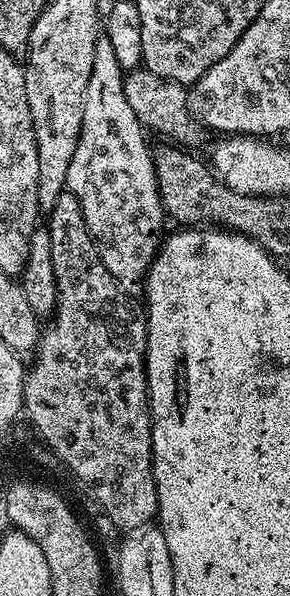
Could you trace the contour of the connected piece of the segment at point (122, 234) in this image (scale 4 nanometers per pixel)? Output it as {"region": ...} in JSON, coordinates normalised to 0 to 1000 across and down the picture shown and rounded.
{"region":[[[348,57],[324,77],[324,117],[310,117],[310,138],[297,143],[297,171],[283,178],[283,218],[269,245],[255,252],[255,265],[241,265],[228,315],[259,326],[283,346],[283,366],[297,366],[317,404],[345,423],[345,438],[366,446],[366,453],[379,453],[417,485],[469,493],[479,483],[486,488],[524,436],[552,419],[572,357],[566,342],[552,337],[552,314],[524,270],[531,255],[521,247],[510,250],[510,235],[497,230],[503,216],[462,191],[448,171],[434,171],[431,126],[431,116],[407,111],[407,97],[393,97],[393,77],[379,77],[369,64]]]}

